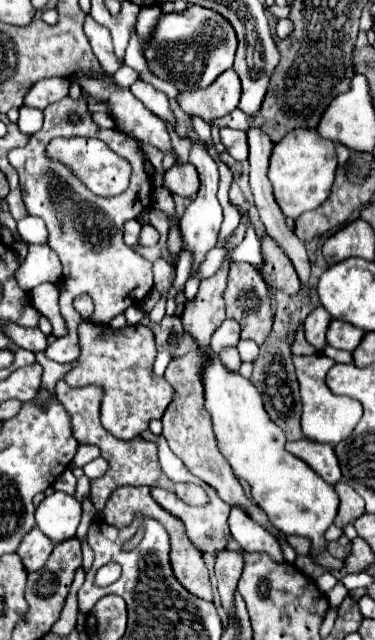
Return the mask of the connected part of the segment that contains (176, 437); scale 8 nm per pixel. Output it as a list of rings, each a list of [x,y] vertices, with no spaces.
[[[192,350],[184,356],[172,358],[164,378],[170,382],[170,386],[174,388],[174,398],[170,402],[170,406],[166,408],[164,416],[162,416],[162,424],[164,424],[164,438],[170,446],[170,450],[186,464],[186,468],[202,478],[204,482],[208,482],[212,488],[216,488],[218,496],[228,502],[230,506],[238,504],[242,506],[246,512],[250,512],[250,516],[262,524],[268,532],[276,532],[276,528],[272,528],[272,524],[268,522],[268,516],[262,512],[262,508],[258,508],[252,500],[248,500],[242,492],[242,486],[238,482],[238,478],[232,474],[230,464],[222,458],[222,454],[218,452],[216,446],[216,436],[212,432],[212,422],[208,412],[204,410],[204,398],[202,398],[202,388],[200,388],[200,364],[202,364],[202,354],[198,350]]]

